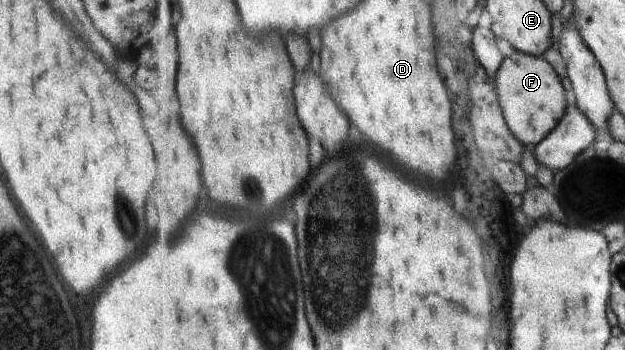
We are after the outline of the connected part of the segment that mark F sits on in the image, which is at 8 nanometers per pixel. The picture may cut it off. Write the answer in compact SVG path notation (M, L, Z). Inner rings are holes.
M516 50L504 60L496 83L502 109L512 133L526 145L534 148L542 144L568 115L568 97L554 65L543 57Z

